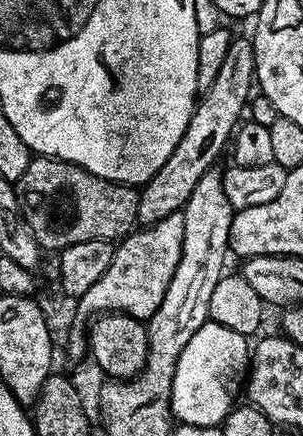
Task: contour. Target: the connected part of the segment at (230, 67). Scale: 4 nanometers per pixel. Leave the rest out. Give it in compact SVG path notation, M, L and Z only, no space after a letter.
M232 38L229 54L225 56L225 62L221 64L213 85L202 92L201 98L196 102L195 112L191 115L189 125L181 141L177 141L177 149L169 153L169 161L165 161L165 165L161 165L157 173L153 173L151 180L142 184L137 205L140 224L150 225L169 217L169 213L183 210L183 206L189 201L189 193L193 193L197 181L201 181L203 174L218 164L215 162L218 161L219 154L222 151L224 154L231 143L236 127L239 126L248 110L254 83L254 42L250 38Z

